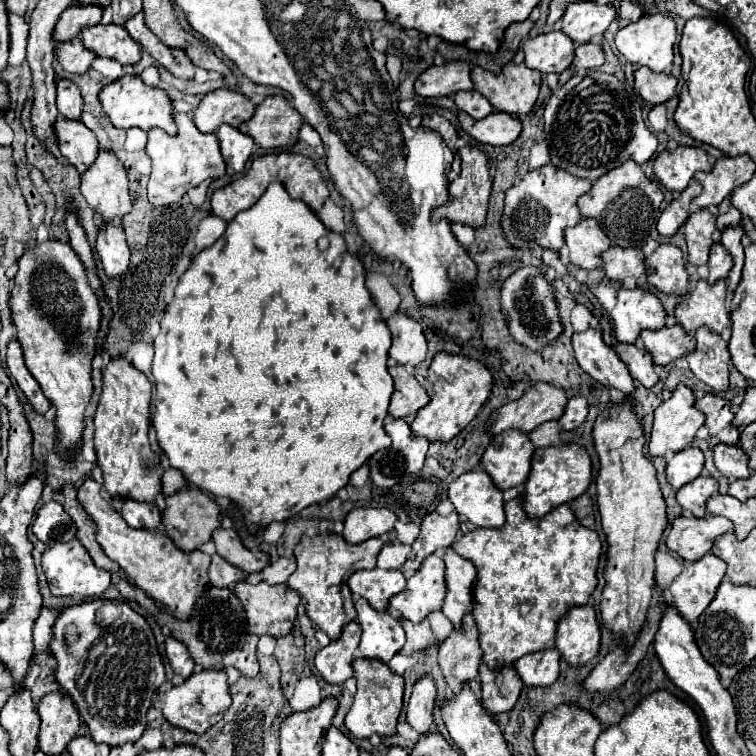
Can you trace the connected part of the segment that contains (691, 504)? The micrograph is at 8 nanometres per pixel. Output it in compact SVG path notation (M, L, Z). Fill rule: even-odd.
M698 476L676 492L678 504L696 518L706 516L706 500L718 492L718 482L712 476Z

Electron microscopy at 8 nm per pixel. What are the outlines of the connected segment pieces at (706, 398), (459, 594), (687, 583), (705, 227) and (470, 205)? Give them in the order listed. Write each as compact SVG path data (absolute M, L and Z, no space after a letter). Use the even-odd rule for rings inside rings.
M704 394L700 400L696 400L696 408L706 414L706 428L710 430L710 436L718 436L718 432L732 424L730 402L722 396Z
M446 548L446 600L442 612L448 620L460 628L460 620L466 612L472 610L472 590L476 580L476 568L464 556L458 556L452 548Z
M706 554L700 560L686 564L682 574L672 582L670 592L674 604L688 622L694 622L712 602L714 592L724 578L724 572L724 560L714 554Z
M698 210L688 216L684 224L684 236L688 244L688 262L702 266L708 262L708 250L712 246L712 232L716 218L710 210Z
M472 144L460 148L458 154L462 158L462 172L448 186L450 198L444 206L444 218L448 218L450 222L460 222L460 224L466 224L472 228L480 228L486 224L486 212L488 212L490 190L492 190L492 178L488 174L488 156L484 150L480 150L478 146L472 146Z

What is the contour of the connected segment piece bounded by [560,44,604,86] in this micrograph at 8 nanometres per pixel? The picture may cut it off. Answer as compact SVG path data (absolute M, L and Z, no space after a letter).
M582 44L582 46L578 46L576 48L576 56L574 56L570 68L560 74L560 86L568 78L572 78L574 74L586 72L586 70L596 70L602 64L604 64L604 52L602 52L600 46L594 46L594 44Z

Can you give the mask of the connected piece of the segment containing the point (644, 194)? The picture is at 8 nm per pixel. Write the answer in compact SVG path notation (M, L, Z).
M626 160L622 166L606 172L600 180L596 180L592 190L578 198L578 208L582 216L598 220L612 246L640 248L648 240L650 228L658 222L660 202L662 190L658 188L658 184L644 174L640 164L636 164L634 160Z

